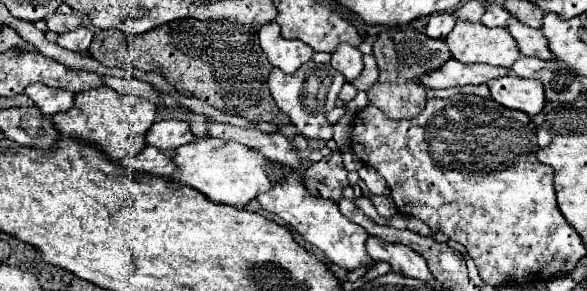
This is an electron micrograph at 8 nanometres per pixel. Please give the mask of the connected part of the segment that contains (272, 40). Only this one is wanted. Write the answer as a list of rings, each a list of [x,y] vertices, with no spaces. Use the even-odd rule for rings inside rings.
[[[269,22],[259,28],[259,46],[263,48],[267,60],[285,74],[293,74],[313,56],[313,50],[307,48],[301,40],[285,40],[279,34],[277,22]]]

